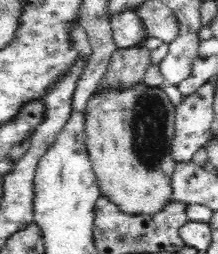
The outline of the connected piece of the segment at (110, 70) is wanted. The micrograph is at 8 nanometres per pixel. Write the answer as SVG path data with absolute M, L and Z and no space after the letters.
M144 43L115 49L95 92L104 92L109 88L131 87L141 82L147 67L152 64L151 51Z

